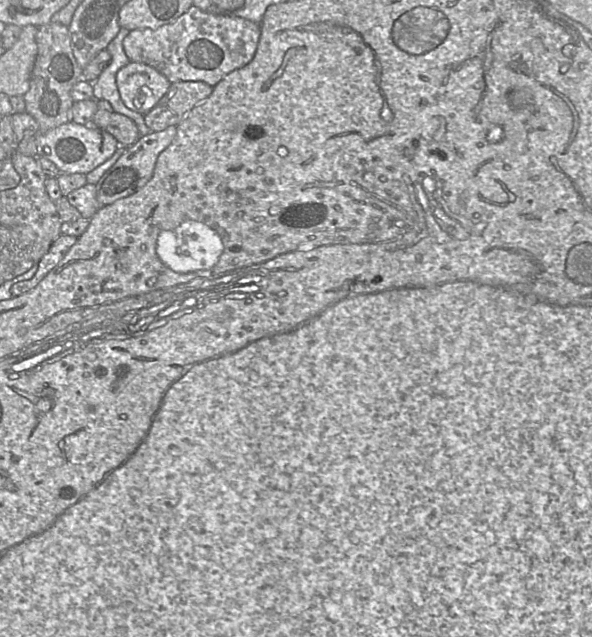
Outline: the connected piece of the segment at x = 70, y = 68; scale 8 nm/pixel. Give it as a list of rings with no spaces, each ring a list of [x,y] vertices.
[[[49,22],[38,27],[36,33],[38,53],[30,77],[30,88],[23,95],[26,112],[39,124],[40,133],[45,133],[71,120],[71,97],[73,86],[82,79],[82,70],[72,51],[69,28],[60,23]]]

